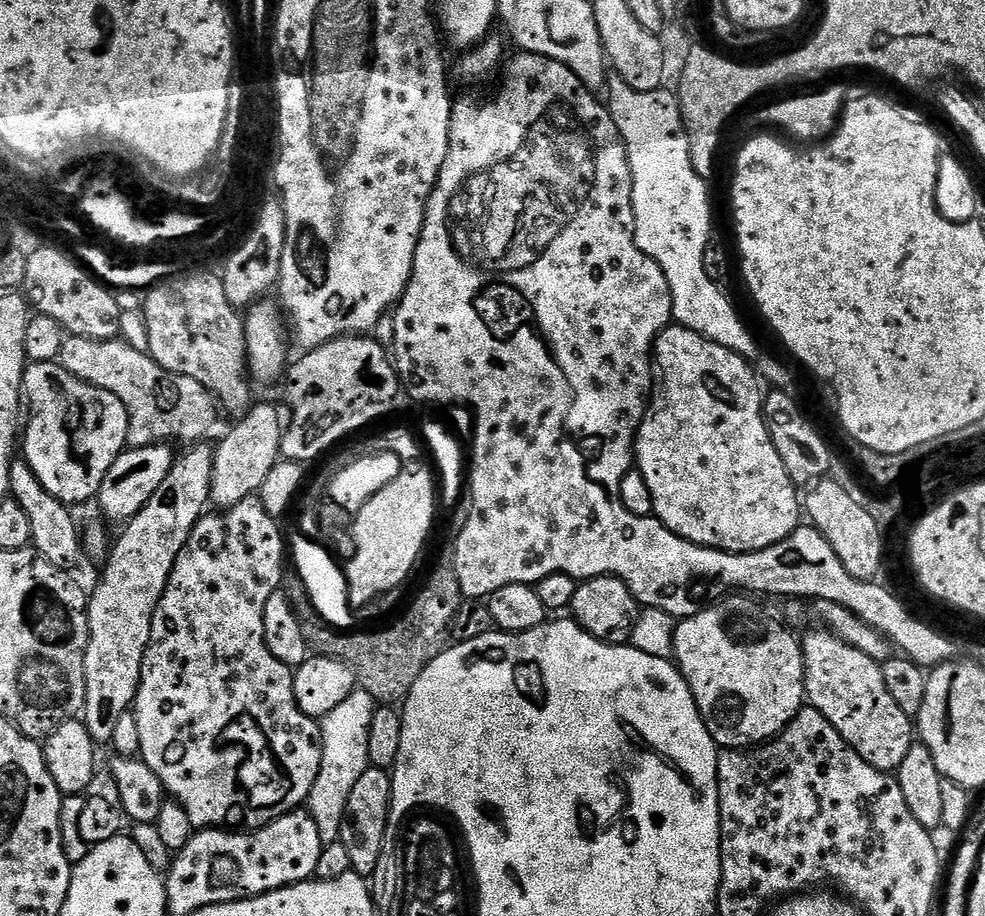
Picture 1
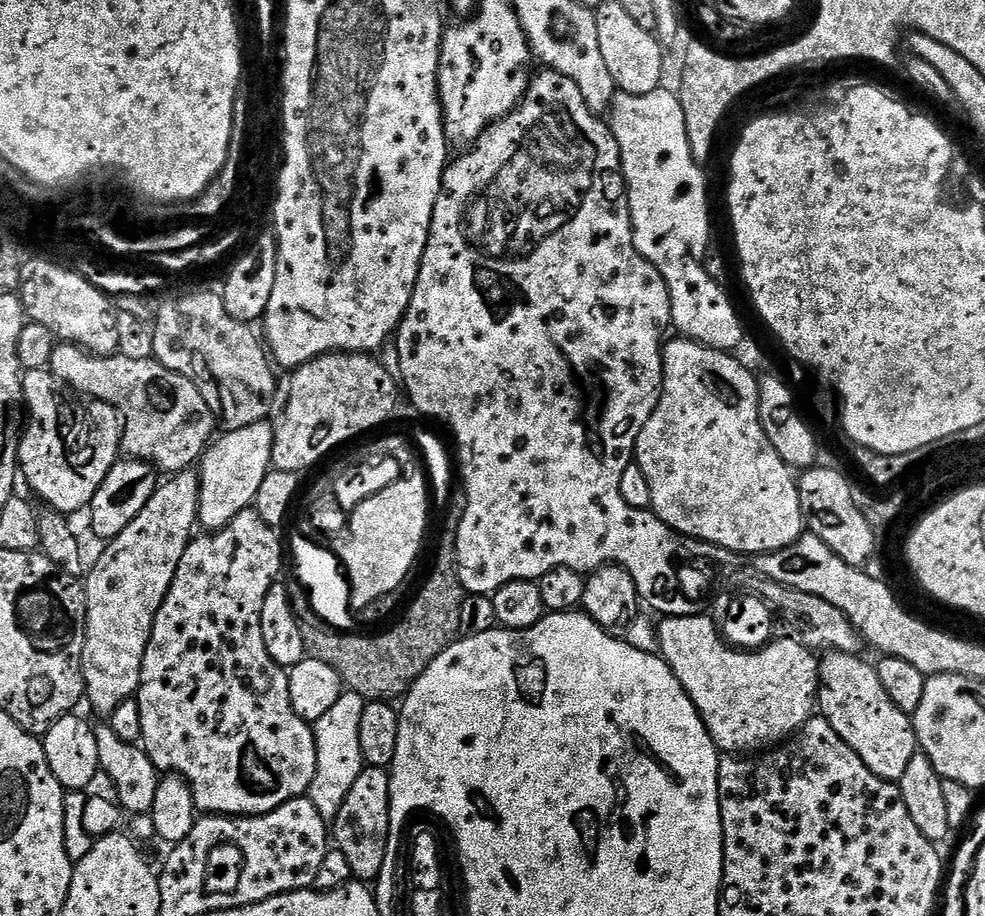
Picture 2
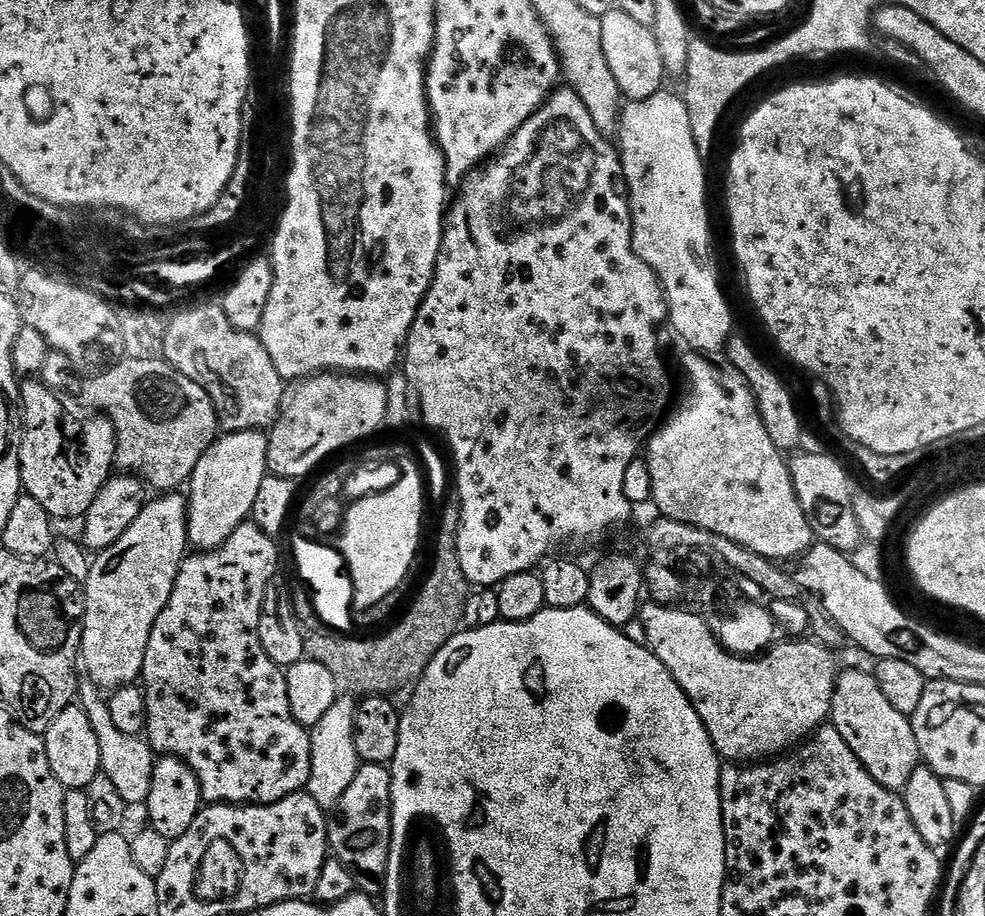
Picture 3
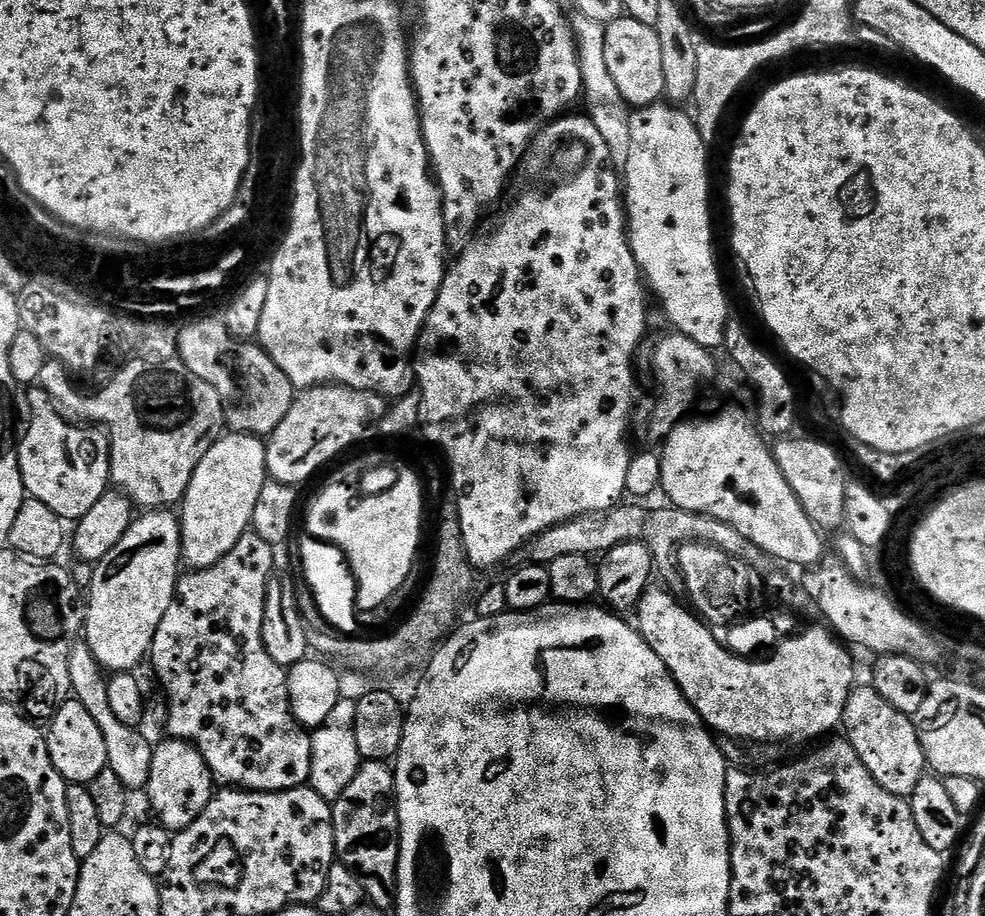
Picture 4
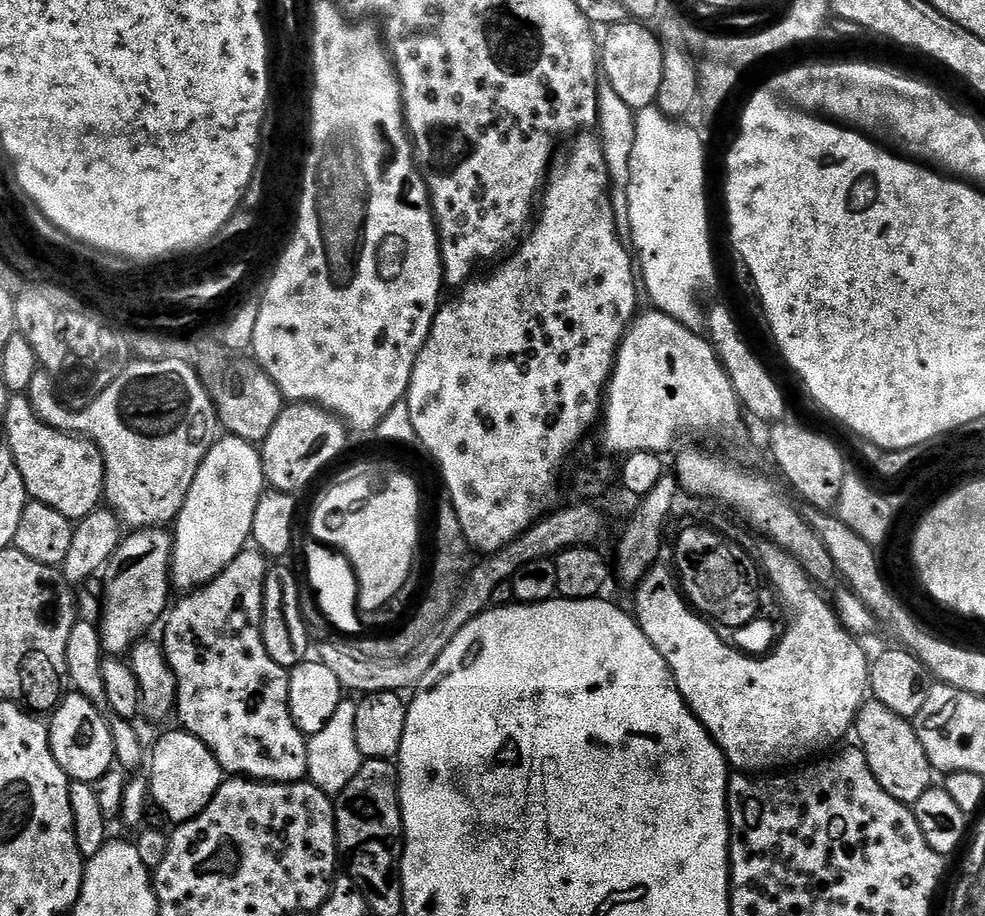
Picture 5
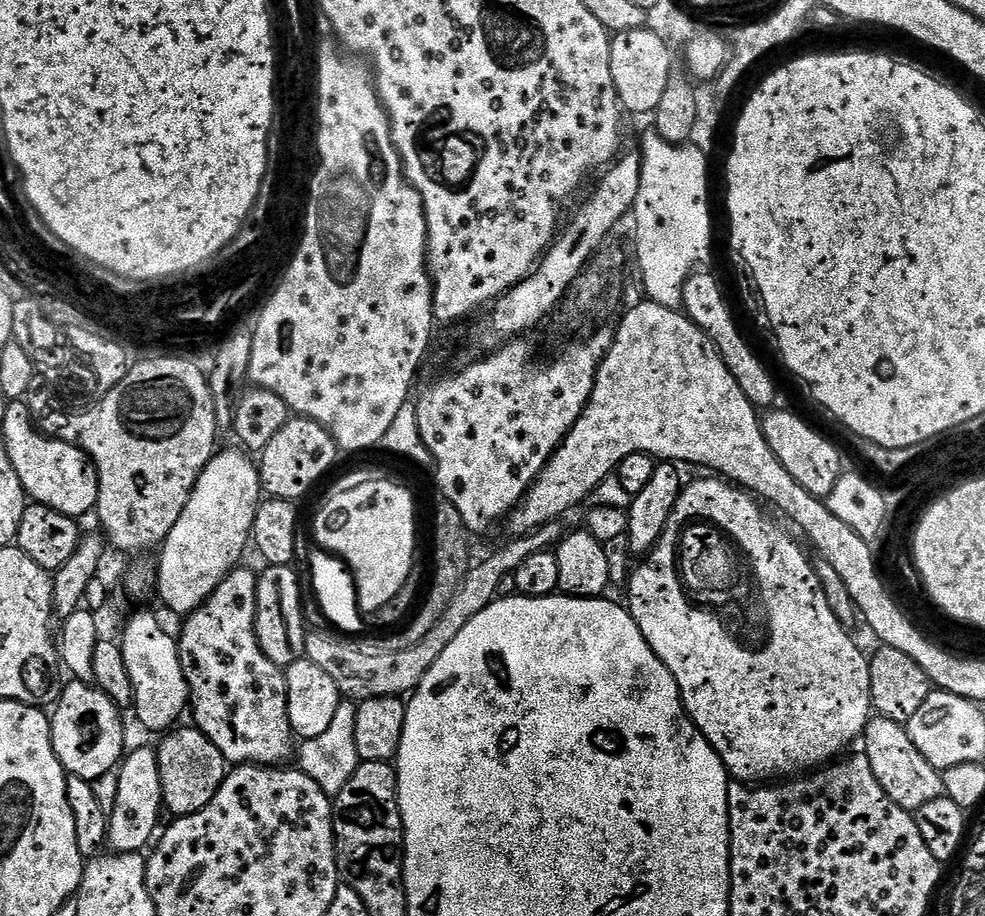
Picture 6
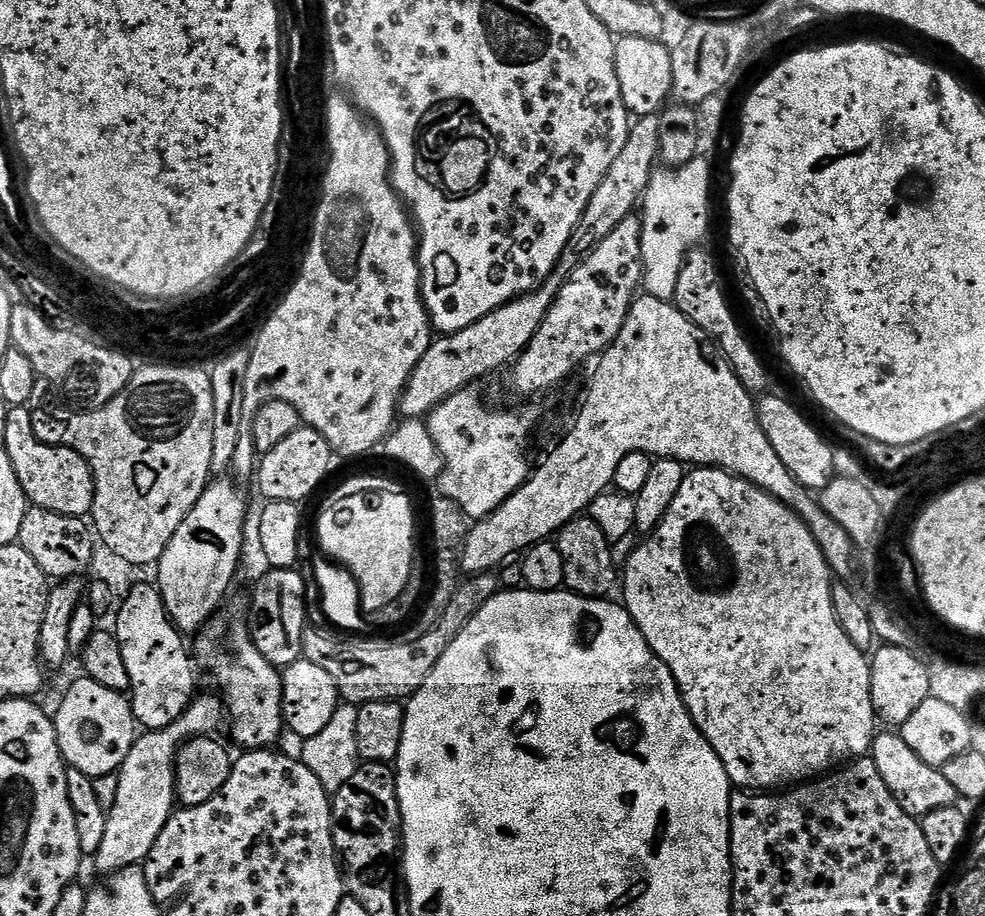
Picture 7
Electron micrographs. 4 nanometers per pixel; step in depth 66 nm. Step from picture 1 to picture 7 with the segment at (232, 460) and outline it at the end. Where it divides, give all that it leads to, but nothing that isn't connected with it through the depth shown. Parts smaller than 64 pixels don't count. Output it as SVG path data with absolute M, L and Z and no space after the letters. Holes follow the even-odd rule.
M216 478L209 483L194 510L190 510L182 526L174 530L174 538L170 538L170 546L166 546L155 569L154 580L168 617L184 634L199 633L221 611L220 603L236 576L236 567L244 552L244 519L248 516L248 504L240 493L241 485L226 479Z

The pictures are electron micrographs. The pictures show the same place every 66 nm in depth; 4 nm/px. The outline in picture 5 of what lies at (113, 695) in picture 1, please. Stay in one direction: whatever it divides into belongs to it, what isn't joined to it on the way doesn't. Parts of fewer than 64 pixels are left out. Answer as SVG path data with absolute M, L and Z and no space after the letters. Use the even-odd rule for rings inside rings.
M145 528L128 535L121 539L118 550L106 565L104 621L99 621L98 627L100 644L108 654L127 653L133 645L139 644L145 635L143 632L150 631L156 623L157 627L169 611L168 592L173 591L173 533L164 528Z

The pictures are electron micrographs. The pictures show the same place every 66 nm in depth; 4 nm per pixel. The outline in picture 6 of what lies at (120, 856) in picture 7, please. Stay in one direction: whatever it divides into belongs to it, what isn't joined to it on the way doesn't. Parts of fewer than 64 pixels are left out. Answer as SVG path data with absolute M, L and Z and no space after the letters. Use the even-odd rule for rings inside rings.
M136 748L131 752L132 749L123 757L119 765L118 802L114 802L114 810L108 818L107 847L112 852L143 853L157 835L156 823L159 822L160 812L162 813L164 808L160 763L156 757L157 749Z

